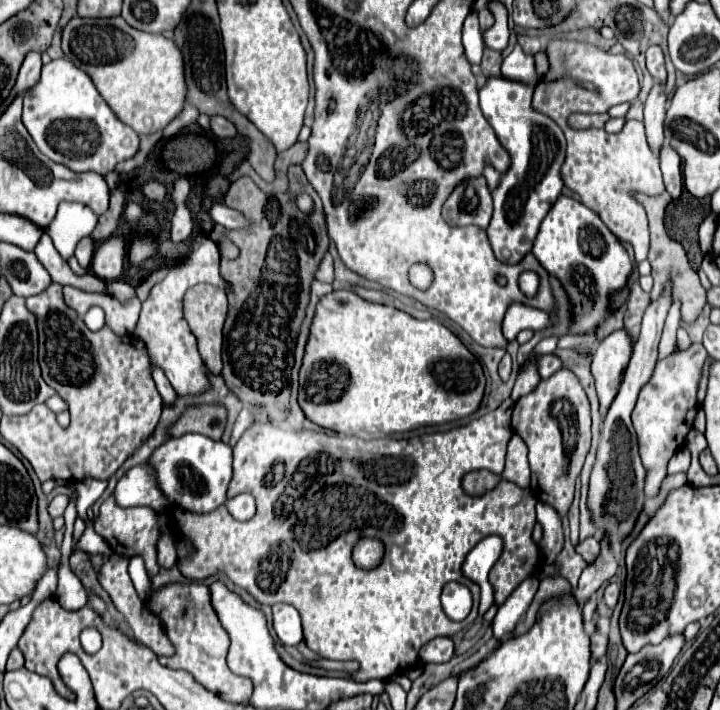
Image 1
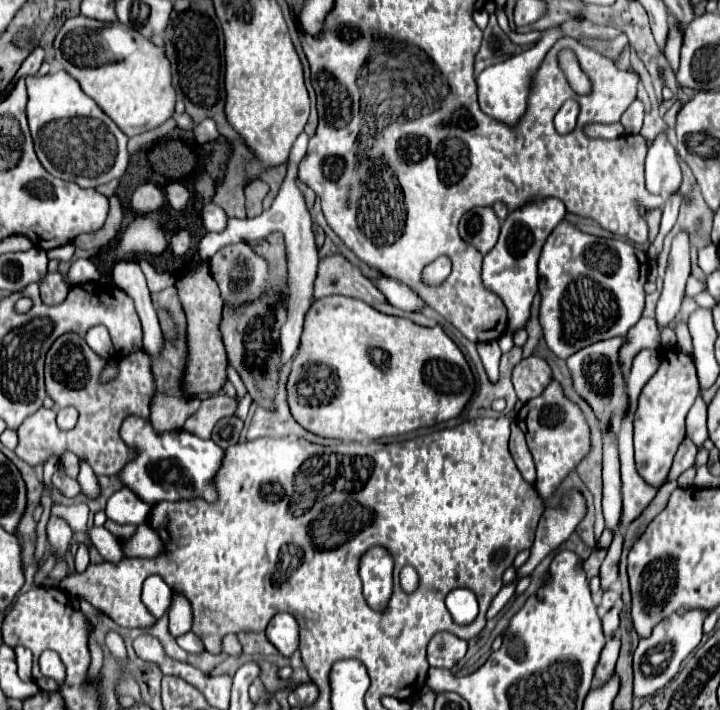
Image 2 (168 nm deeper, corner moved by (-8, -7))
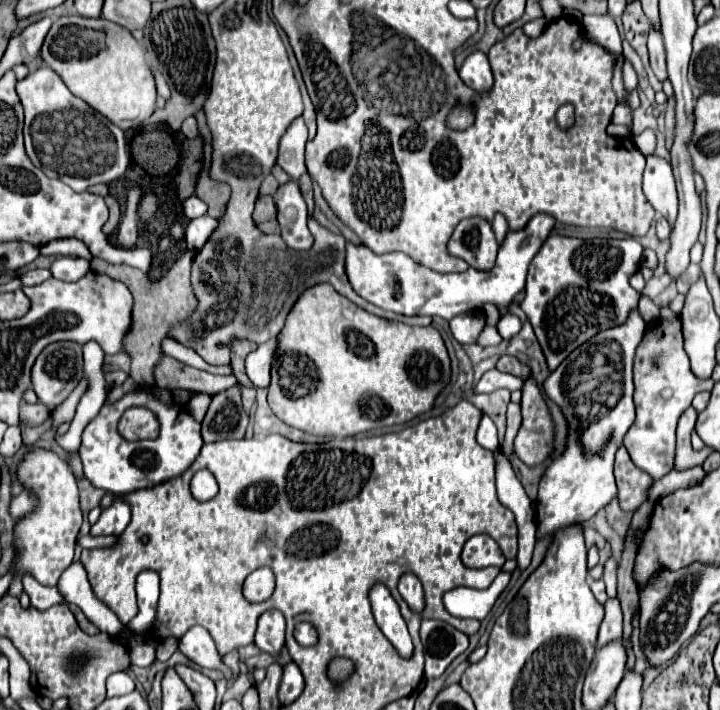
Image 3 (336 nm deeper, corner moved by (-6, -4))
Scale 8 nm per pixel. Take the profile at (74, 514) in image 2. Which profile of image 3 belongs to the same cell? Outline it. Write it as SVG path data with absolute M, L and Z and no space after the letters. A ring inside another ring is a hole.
M26 490L26 492L20 492L16 496L12 496L12 502L10 502L10 516L16 520L20 516L26 516L26 512L32 512L32 508L36 506L36 498Z

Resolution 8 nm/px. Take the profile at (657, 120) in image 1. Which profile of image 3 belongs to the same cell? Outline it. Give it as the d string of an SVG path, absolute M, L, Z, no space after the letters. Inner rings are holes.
M648 156L646 172L644 172L644 194L658 216L664 216L670 226L676 222L678 214L678 196L676 196L676 182L672 180L672 166L658 158Z

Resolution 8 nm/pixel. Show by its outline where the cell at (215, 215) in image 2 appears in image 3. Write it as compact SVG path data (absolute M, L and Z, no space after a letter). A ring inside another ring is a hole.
M190 196L190 198L186 198L186 200L182 202L182 208L184 208L184 216L186 216L188 220L192 220L192 218L198 218L198 216L204 216L208 206L206 206L202 200L198 200L196 196Z

